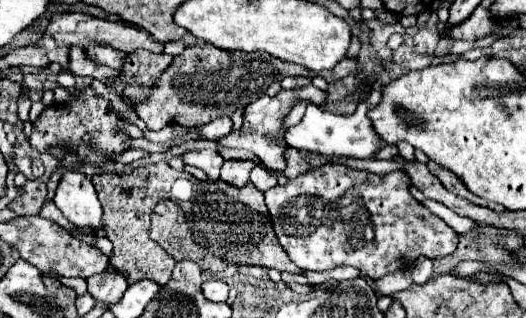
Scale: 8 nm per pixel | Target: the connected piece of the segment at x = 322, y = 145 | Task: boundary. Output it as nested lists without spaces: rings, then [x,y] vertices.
[[[372,89],[368,99],[360,103],[360,107],[352,115],[332,115],[330,111],[320,111],[318,105],[308,105],[304,119],[290,127],[284,135],[286,143],[290,147],[298,147],[302,151],[316,151],[324,155],[344,155],[344,157],[356,157],[356,159],[370,159],[380,149],[380,139],[376,139],[372,122],[368,120],[368,111],[380,103],[380,89]]]

